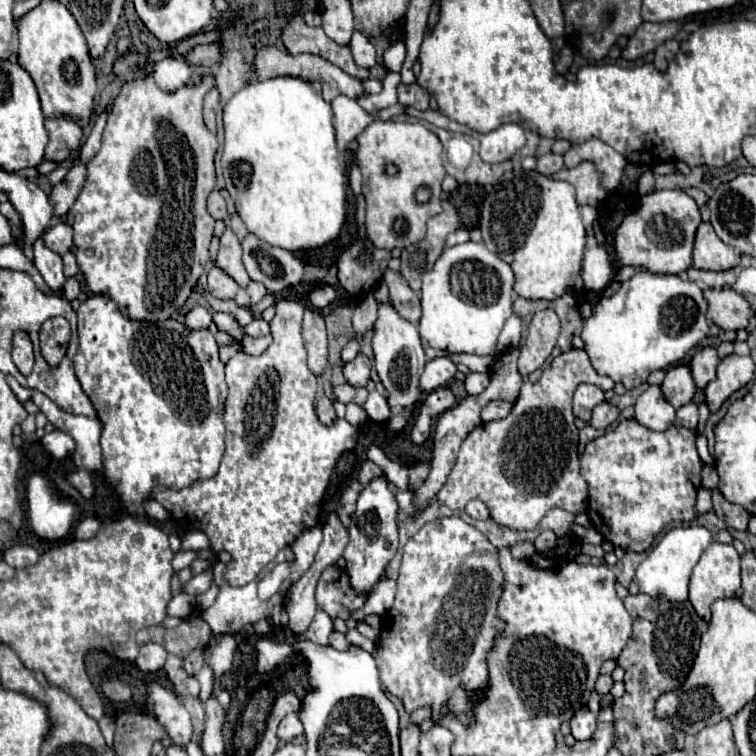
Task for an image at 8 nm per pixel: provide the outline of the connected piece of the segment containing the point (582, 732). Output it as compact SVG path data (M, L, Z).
M589 708L579 710L573 718L571 718L571 734L575 740L587 740L593 736L597 728L597 718Z

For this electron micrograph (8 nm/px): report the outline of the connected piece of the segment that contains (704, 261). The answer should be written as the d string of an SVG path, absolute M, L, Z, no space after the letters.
M701 222L695 236L693 268L701 270L729 270L739 264L735 250L719 240L711 222Z

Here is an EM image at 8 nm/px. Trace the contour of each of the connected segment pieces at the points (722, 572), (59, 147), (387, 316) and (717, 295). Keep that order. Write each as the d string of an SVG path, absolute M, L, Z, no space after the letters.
M713 540L709 548L703 552L699 564L695 566L689 582L689 600L695 606L697 614L709 620L709 606L717 598L729 598L737 594L741 588L741 572L739 572L739 554L733 544L721 544Z
M51 118L45 120L45 128L49 132L49 144L45 148L45 160L65 162L79 148L81 142L81 126L73 118Z
M379 302L377 320L373 324L373 354L375 354L375 370L383 386L391 394L389 398L391 418L389 418L389 430L387 430L387 436L391 438L395 432L403 430L403 426L411 420L415 402L421 396L417 388L419 376L423 374L423 368L425 368L425 352L423 352L423 344L421 344L417 328L405 318L401 318L391 302Z
M733 288L705 290L709 300L709 318L723 330L741 330L747 328L751 316L751 304L737 294Z

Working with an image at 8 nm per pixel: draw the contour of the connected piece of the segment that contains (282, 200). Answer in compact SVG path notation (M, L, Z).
M275 76L261 82L249 82L223 108L225 146L223 176L225 188L235 198L235 210L249 232L271 246L291 252L323 246L339 236L345 222L345 172L335 146L333 110L321 96L321 84L305 78Z

